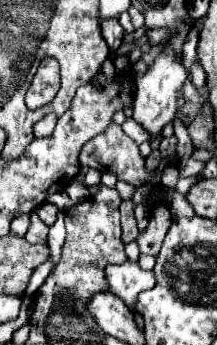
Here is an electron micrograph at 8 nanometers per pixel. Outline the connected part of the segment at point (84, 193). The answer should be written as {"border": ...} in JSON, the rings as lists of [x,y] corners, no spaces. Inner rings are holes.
{"border":[[[77,179],[65,187],[65,193],[71,197],[71,201],[83,201],[85,197],[89,197],[89,189]]]}

